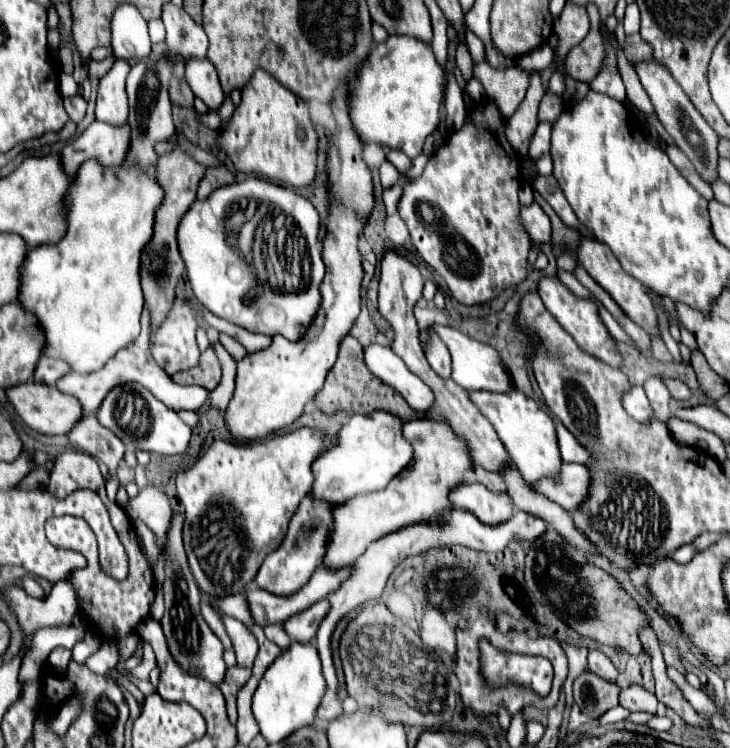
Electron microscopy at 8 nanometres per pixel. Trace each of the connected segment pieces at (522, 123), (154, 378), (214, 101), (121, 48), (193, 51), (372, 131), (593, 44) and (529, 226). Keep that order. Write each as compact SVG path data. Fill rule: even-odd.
M534 73L526 99L522 101L522 107L518 107L518 111L506 121L506 139L514 147L514 151L518 151L518 155L522 157L526 157L530 139L538 125L536 113L538 113L538 103L542 95L544 95L544 87L540 83L540 75Z
M144 307L144 313L142 313L142 331L138 335L138 339L134 339L134 343L130 343L130 347L122 349L114 359L110 359L102 369L94 371L94 373L88 373L88 375L78 375L78 373L68 373L64 375L58 383L56 383L56 389L66 393L66 395L72 395L76 397L82 407L84 407L84 413L90 415L90 413L96 413L98 407L102 405L102 399L106 395L106 391L110 391L110 387L116 387L118 383L140 383L144 385L150 393L154 393L166 407L172 407L172 411L198 411L204 403L206 403L206 397L208 397L208 391L198 387L198 385L178 385L170 379L170 375L166 375L152 359L150 351L148 351L148 339L150 339L150 309Z
M188 59L184 73L192 93L202 99L210 111L218 111L226 95L220 87L214 65L208 59Z
M134 5L119 6L110 21L112 53L116 59L138 61L150 55L150 37L144 17Z
M172 3L162 7L162 23L166 25L166 43L182 57L204 57L208 37L200 25L182 9Z
M390 35L384 43L378 43L366 59L362 71L350 89L350 117L354 129L364 143L378 143L390 149L402 149L410 159L418 157L426 137L436 131L440 123L440 105L446 93L446 71L436 61L432 47L410 35Z
M594 23L586 39L578 43L578 47L570 49L564 67L572 79L590 83L600 73L604 57L606 57L604 41L598 33L598 23Z
M533 201L530 205L520 207L520 223L522 229L530 235L532 245L544 245L551 241L550 219L537 202Z

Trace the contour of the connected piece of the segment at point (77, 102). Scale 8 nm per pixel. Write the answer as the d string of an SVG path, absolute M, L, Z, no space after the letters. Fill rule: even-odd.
M76 95L76 97L66 97L66 99L64 99L64 109L66 109L68 117L70 117L74 123L80 123L80 121L84 119L84 115L86 115L86 101L84 101L80 95Z

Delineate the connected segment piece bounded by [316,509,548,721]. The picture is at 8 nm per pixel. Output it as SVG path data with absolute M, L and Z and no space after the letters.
M452 509L448 519L446 519L446 525L410 525L410 527L404 527L400 531L394 531L394 533L388 533L384 535L382 539L374 541L366 553L362 553L358 557L358 561L354 563L354 575L344 581L334 593L328 595L328 601L330 601L330 613L326 615L326 619L322 621L320 629L318 629L318 635L316 635L316 647L318 647L318 653L320 653L320 659L322 659L322 669L324 669L324 679L326 679L326 695L318 707L318 717L322 721L332 721L336 717L342 715L342 701L338 699L338 677L336 677L336 669L334 669L334 661L332 661L332 649L330 649L330 639L332 639L332 633L338 625L340 619L344 619L350 611L354 611L356 607L360 607L362 603L370 601L370 599L376 599L382 595L384 591L384 585L390 577L390 573L406 559L406 557L414 557L414 555L420 555L424 553L426 549L430 547L442 547L442 545L466 545L466 547L472 547L472 549L478 549L478 551L502 551L510 539L524 539L524 541L532 541L532 539L538 539L538 535L542 535L546 531L546 523L526 511L516 511L512 515L512 519L508 519L506 523L502 525L496 525L496 527L488 527L484 523L480 523L472 513L462 513L458 509Z

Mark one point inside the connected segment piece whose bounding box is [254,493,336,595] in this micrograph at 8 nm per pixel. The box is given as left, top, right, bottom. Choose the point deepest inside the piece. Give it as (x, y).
(287, 569)

